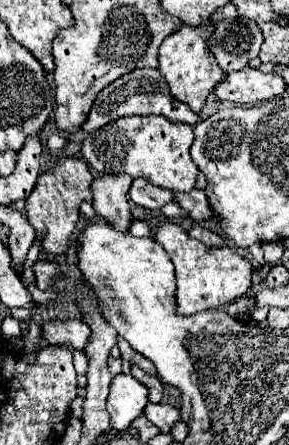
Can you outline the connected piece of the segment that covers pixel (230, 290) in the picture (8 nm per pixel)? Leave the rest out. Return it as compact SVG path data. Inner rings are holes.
M161 224L155 232L155 240L165 248L171 262L175 264L175 300L177 300L177 312L183 316L191 316L203 310L223 308L241 296L251 288L251 274L253 268L249 260L239 256L231 248L207 248L203 242L191 238L181 226L177 224Z

